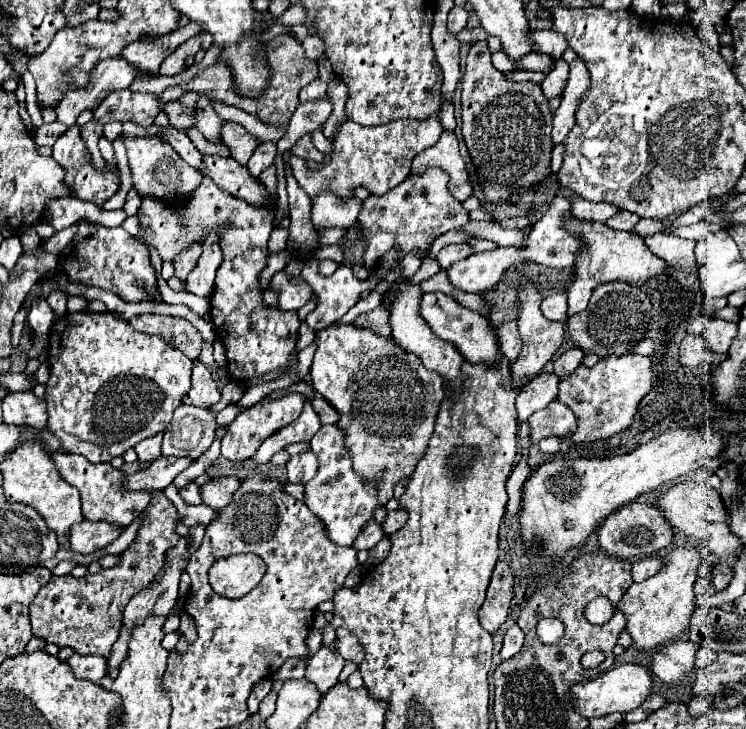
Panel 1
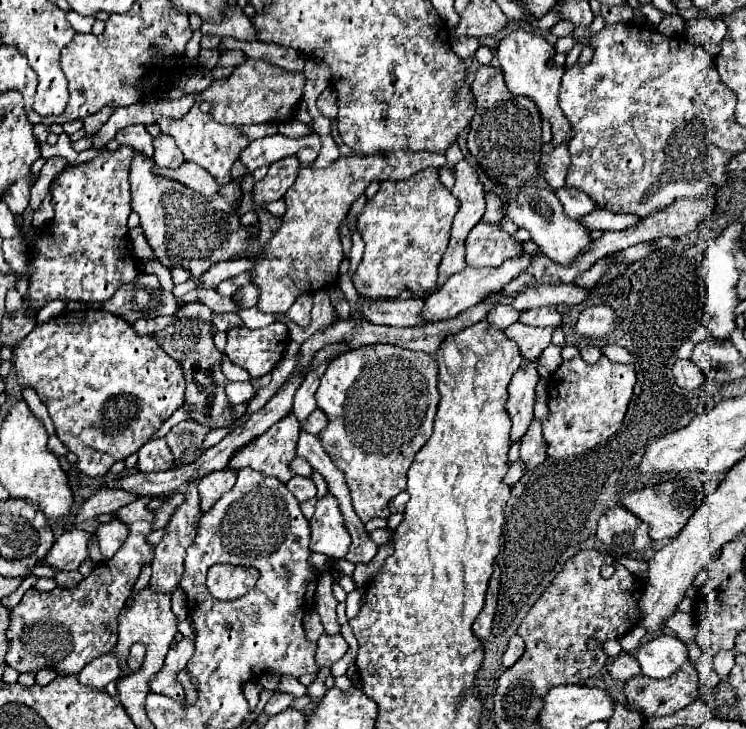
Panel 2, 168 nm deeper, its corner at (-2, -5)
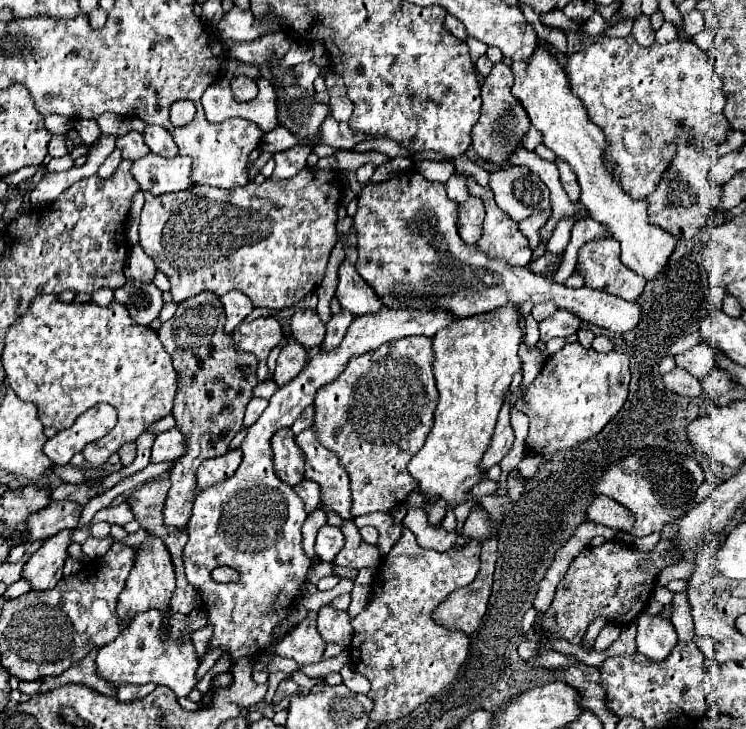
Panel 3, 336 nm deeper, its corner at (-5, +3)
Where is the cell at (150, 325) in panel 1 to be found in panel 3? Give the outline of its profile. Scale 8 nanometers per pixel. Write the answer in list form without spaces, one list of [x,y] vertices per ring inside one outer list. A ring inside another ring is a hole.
[[[201,292],[181,302],[175,316],[163,322],[157,334],[165,352],[173,358],[173,368],[177,372],[177,396],[171,414],[177,420],[177,428],[187,438],[187,452],[175,460],[169,474],[171,490],[167,494],[163,514],[167,526],[185,528],[191,518],[197,490],[197,466],[207,458],[225,454],[229,450],[229,442],[241,430],[245,408],[253,398],[253,388],[259,384],[255,376],[257,358],[237,352],[231,334],[225,332],[223,302],[213,292]]]

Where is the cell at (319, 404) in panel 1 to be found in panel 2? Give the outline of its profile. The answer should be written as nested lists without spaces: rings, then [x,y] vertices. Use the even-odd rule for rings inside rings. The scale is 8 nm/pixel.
[[[320,408],[314,410],[310,414],[310,418],[304,422],[304,430],[310,432],[310,434],[320,434],[322,428],[326,428],[326,426],[328,426],[328,420],[326,420],[326,416],[324,416],[324,412]]]

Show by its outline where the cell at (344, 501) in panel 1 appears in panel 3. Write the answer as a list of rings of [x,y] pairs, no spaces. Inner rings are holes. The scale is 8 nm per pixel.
[[[323,526],[317,534],[317,540],[315,540],[315,554],[321,562],[333,562],[335,556],[339,554],[339,550],[343,548],[345,544],[345,538],[343,538],[343,532],[339,528],[333,528],[333,526]]]

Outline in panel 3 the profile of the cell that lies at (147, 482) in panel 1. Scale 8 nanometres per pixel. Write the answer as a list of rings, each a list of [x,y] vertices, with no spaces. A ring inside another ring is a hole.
[[[69,500],[51,502],[47,508],[35,512],[35,516],[27,518],[27,536],[23,538],[23,544],[45,540],[55,536],[57,532],[65,528],[75,528],[81,516],[81,506]]]

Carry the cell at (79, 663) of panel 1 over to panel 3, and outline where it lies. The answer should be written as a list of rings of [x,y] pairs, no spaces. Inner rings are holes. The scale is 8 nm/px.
[[[147,610],[135,616],[129,626],[97,654],[99,674],[113,684],[157,684],[167,686],[177,698],[187,696],[197,684],[199,654],[191,642],[193,630],[181,630],[179,636],[171,634],[171,626],[165,622],[159,610]]]

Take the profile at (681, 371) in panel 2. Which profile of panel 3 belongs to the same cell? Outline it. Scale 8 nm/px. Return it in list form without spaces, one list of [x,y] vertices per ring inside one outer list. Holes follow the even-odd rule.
[[[673,368],[669,374],[661,376],[661,380],[663,380],[667,390],[671,390],[679,396],[695,398],[695,396],[701,394],[701,380],[697,380],[695,376],[691,376],[683,368]]]

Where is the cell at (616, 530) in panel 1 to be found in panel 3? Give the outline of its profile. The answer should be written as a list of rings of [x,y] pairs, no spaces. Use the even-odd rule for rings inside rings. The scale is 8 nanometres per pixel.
[[[597,496],[593,502],[591,502],[591,508],[587,508],[587,518],[591,522],[599,522],[603,526],[609,526],[609,528],[615,528],[615,530],[631,530],[635,518],[633,514],[619,506],[613,498],[609,496]]]

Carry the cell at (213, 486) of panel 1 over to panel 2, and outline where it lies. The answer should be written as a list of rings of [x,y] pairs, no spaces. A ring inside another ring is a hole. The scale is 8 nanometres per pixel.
[[[230,468],[204,476],[198,482],[202,512],[212,508],[212,504],[216,504],[216,500],[220,500],[220,496],[234,486],[234,482],[236,482],[236,470],[230,470]]]

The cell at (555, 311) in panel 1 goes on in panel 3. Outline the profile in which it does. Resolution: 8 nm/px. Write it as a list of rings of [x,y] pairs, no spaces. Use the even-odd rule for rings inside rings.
[[[539,302],[539,304],[535,304],[535,306],[533,306],[531,316],[535,318],[535,322],[541,322],[541,320],[549,318],[555,310],[557,310],[557,306],[555,306],[553,302]]]

